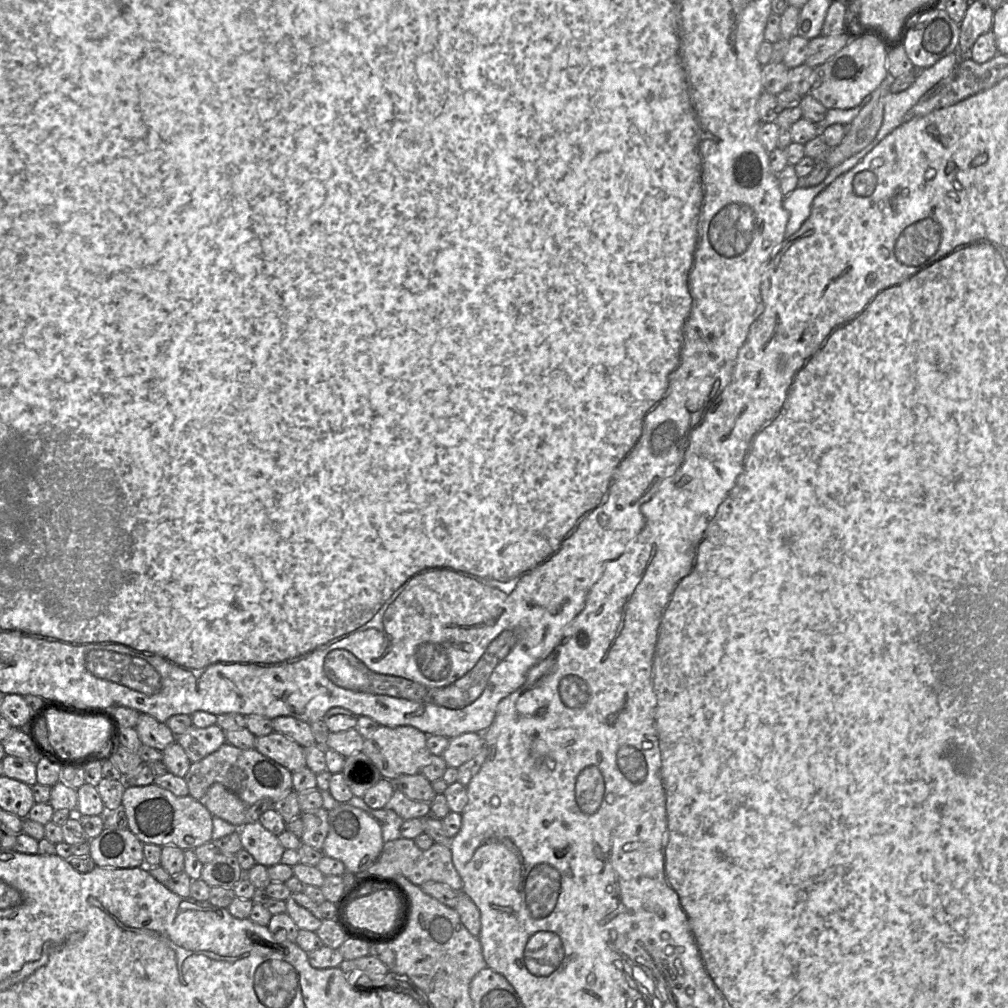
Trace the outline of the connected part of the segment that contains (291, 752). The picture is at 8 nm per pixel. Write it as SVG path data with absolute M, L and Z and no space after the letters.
M278 732L257 737L255 749L291 772L307 767L305 748Z

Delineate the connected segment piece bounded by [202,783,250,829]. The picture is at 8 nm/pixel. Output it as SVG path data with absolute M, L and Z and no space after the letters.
M214 783L208 788L202 804L213 817L223 819L237 829L246 824L246 812L250 806L220 783Z

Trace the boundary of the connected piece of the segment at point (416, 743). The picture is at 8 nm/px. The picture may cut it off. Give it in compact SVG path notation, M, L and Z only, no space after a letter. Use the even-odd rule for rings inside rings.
M379 726L364 739L362 752L376 765L382 778L394 780L401 775L421 773L422 767L432 755L427 747L427 737L424 732L412 726Z

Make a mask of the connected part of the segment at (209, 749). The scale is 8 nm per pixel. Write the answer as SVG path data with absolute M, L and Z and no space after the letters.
M217 724L199 728L192 726L180 735L176 742L184 749L191 763L200 761L218 750L224 743L225 731Z

